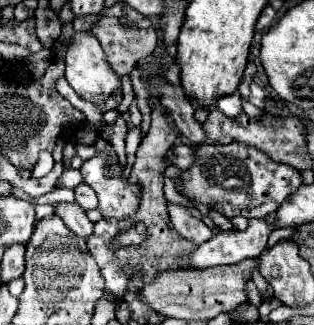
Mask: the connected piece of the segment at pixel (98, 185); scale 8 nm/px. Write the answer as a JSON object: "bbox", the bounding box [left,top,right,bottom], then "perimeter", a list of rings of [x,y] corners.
{"bbox":[80,152,138,218],"perimeter":[[[98,152],[80,168],[84,182],[98,194],[104,218],[124,218],[138,208],[138,186],[122,180],[116,154]]]}

